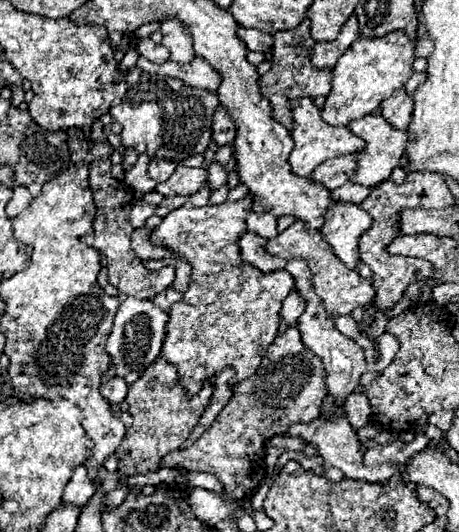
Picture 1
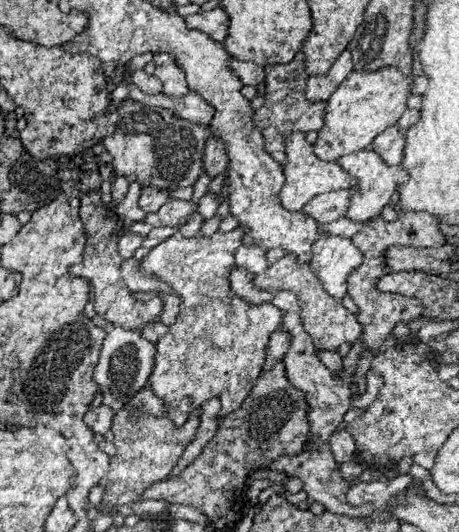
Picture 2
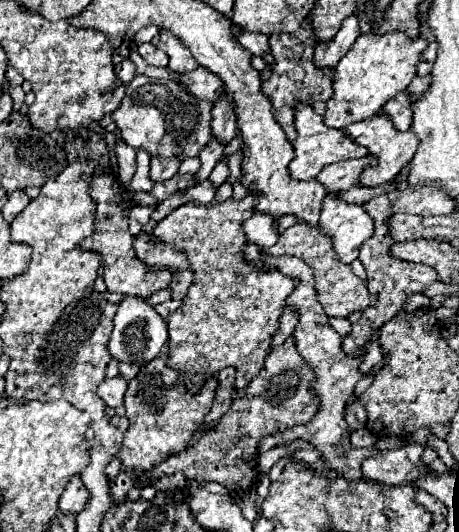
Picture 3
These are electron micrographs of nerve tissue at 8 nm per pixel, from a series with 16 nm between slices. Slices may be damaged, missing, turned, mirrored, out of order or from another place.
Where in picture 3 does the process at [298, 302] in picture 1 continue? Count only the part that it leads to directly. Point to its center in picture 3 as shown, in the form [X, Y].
[289, 320]

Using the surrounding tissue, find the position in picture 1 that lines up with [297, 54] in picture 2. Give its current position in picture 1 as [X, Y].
[304, 19]

